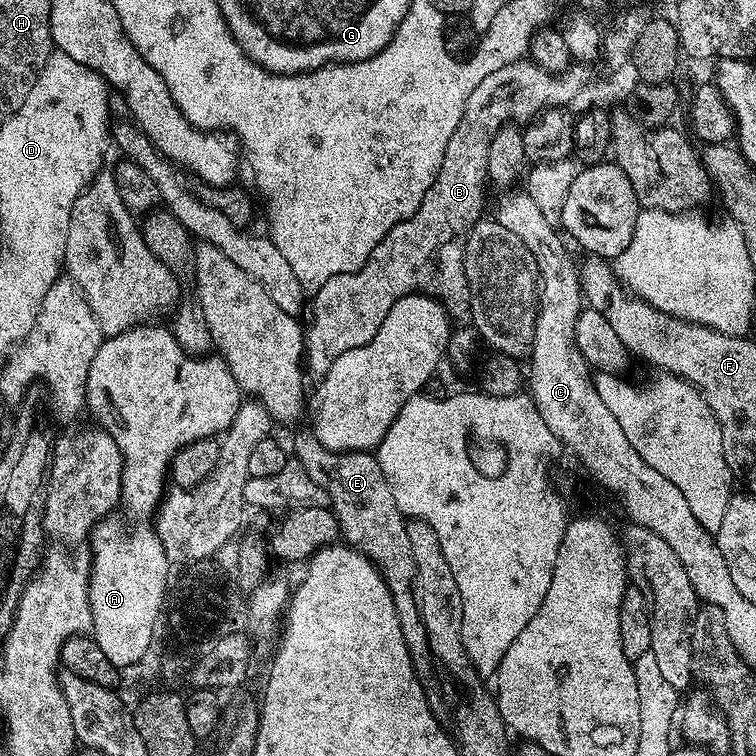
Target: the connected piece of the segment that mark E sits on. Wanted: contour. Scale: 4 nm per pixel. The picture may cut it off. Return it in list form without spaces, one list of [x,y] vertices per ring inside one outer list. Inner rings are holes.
[[[311,430],[300,432],[296,436],[296,441],[292,444],[291,451],[295,459],[300,461],[302,470],[322,486],[327,499],[330,501],[330,509],[336,516],[336,521],[340,526],[340,533],[343,541],[349,547],[353,547],[363,553],[383,576],[387,589],[390,590],[394,608],[397,613],[402,638],[405,639],[406,648],[410,651],[412,665],[416,671],[416,677],[421,682],[428,682],[434,669],[432,651],[429,650],[429,636],[426,634],[425,623],[422,622],[421,612],[417,608],[417,600],[414,598],[414,582],[417,578],[417,566],[415,565],[414,554],[411,552],[411,543],[406,517],[398,510],[394,502],[394,494],[386,482],[386,474],[382,474],[382,466],[372,452],[335,452],[322,442],[318,442],[316,433]]]

